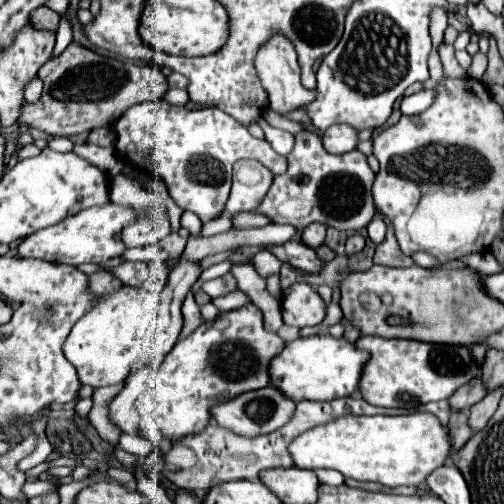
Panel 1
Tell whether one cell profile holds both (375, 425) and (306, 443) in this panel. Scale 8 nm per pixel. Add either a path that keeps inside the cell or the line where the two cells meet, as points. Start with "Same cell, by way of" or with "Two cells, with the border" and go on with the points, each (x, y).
Same cell, by way of (344, 455)

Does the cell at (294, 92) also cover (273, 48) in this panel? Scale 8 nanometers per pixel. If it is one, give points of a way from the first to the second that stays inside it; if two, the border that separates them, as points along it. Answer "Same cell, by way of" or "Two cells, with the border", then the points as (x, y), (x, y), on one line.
Same cell, by way of (277, 73)

